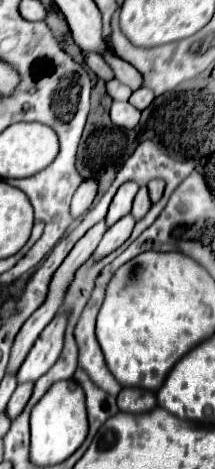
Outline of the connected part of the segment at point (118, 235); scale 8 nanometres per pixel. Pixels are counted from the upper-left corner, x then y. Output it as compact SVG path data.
M130 215L122 217L118 223L114 223L114 225L104 233L102 241L98 243L96 251L92 253L92 259L98 261L98 259L110 255L112 251L116 251L116 249L130 237L130 233L132 233L132 229L134 229L134 223L136 223L136 221L132 221Z

